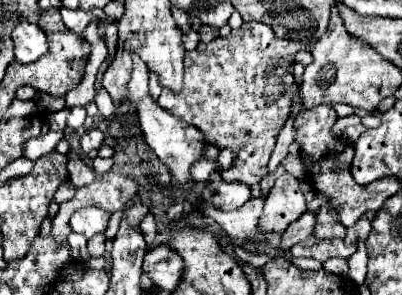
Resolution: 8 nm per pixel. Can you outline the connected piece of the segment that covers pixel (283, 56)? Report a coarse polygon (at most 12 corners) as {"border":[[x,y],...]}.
{"border":[[244,23],[184,53],[158,103],[256,185],[290,115],[290,43]]}

